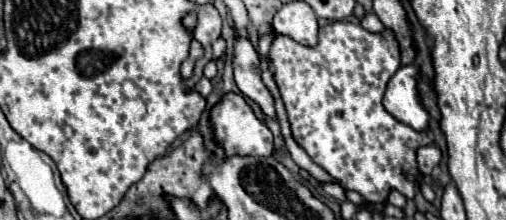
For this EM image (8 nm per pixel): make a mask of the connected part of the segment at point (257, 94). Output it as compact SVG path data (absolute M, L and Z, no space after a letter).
M239 37L233 45L233 67L235 67L235 83L243 97L251 99L259 105L261 113L269 119L275 119L275 101L271 91L265 87L261 79L261 67L259 67L259 55L249 39Z

